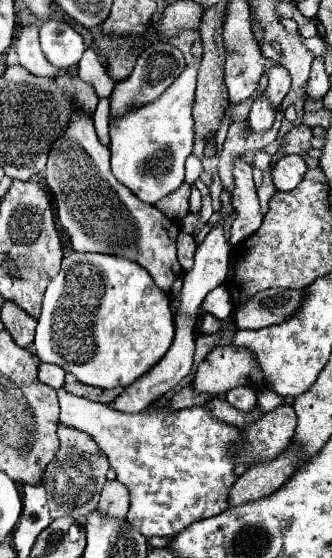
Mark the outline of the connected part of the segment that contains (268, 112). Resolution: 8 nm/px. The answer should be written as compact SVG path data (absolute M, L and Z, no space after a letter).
M261 94L253 108L251 108L251 114L249 114L249 126L253 132L265 132L273 126L273 120L275 120L275 108L267 102L265 94Z

